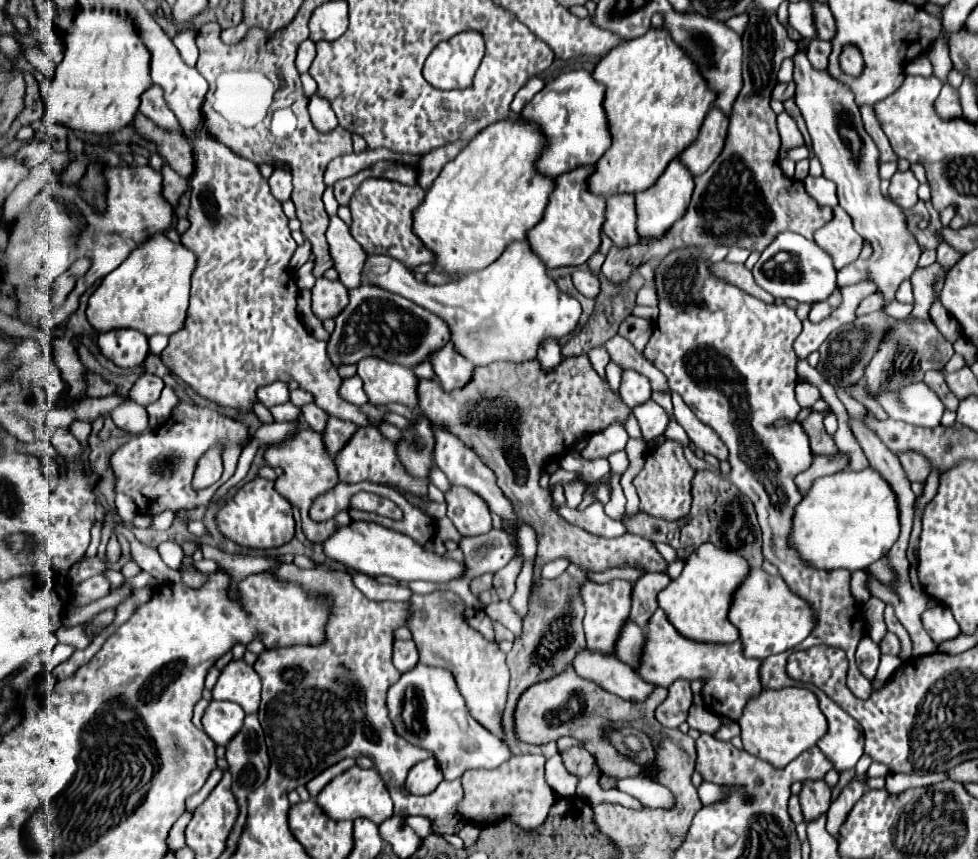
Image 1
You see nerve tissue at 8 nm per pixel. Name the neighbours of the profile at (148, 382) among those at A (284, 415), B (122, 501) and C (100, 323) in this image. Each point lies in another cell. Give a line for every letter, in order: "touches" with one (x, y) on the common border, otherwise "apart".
A: apart
B: apart
C: apart

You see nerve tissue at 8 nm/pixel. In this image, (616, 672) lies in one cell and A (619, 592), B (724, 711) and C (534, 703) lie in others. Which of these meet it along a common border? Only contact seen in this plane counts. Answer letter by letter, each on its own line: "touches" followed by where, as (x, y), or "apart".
A: touches (598, 650)
B: touches (645, 680)
C: touches (588, 679)

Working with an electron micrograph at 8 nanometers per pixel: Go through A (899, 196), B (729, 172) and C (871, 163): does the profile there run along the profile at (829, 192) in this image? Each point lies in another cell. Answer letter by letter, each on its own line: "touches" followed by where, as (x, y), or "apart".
A: apart
B: touches (813, 197)
C: touches (835, 185)

